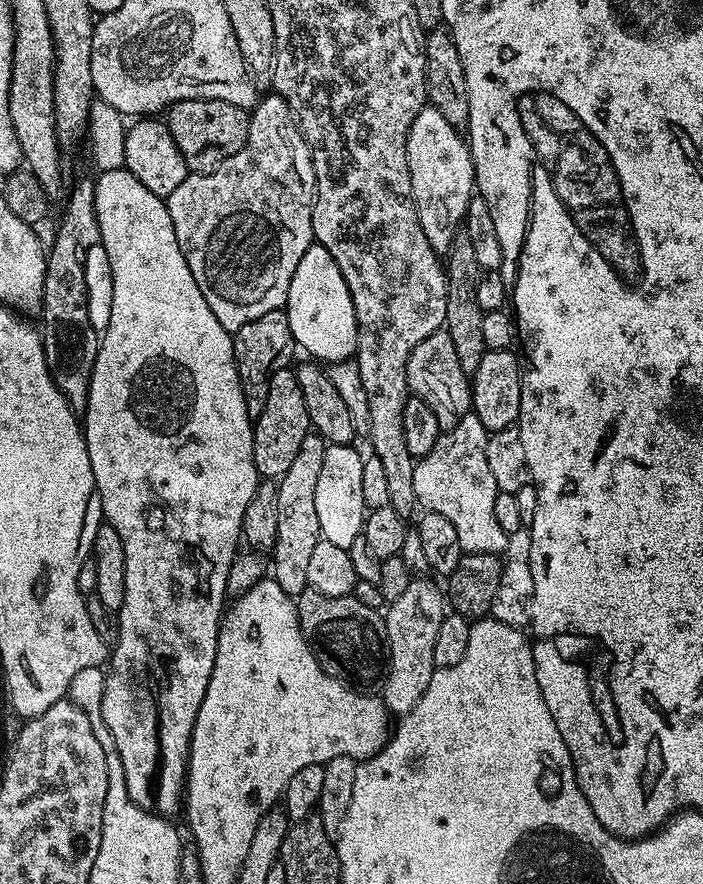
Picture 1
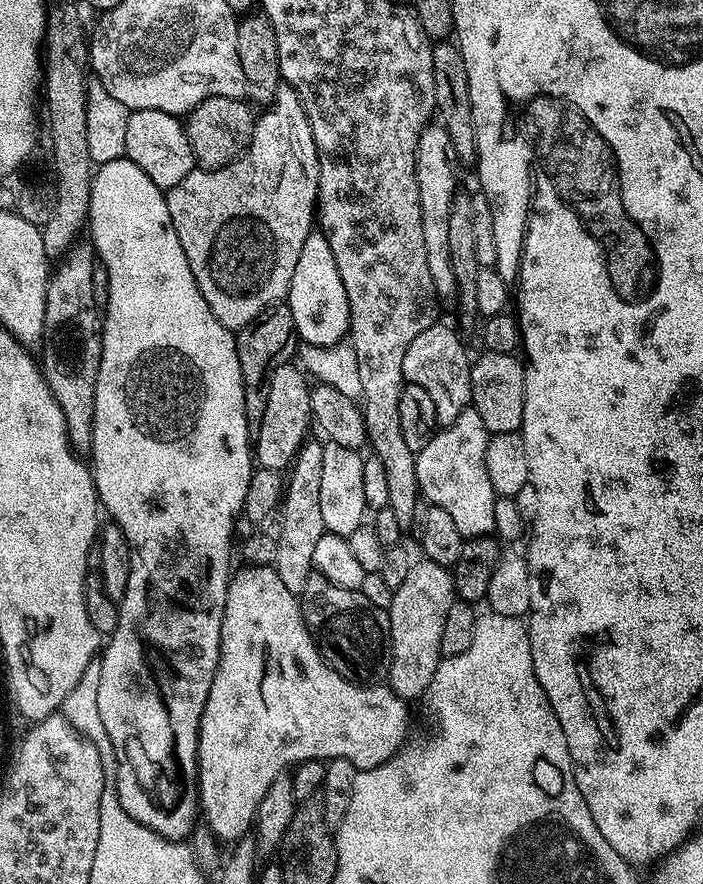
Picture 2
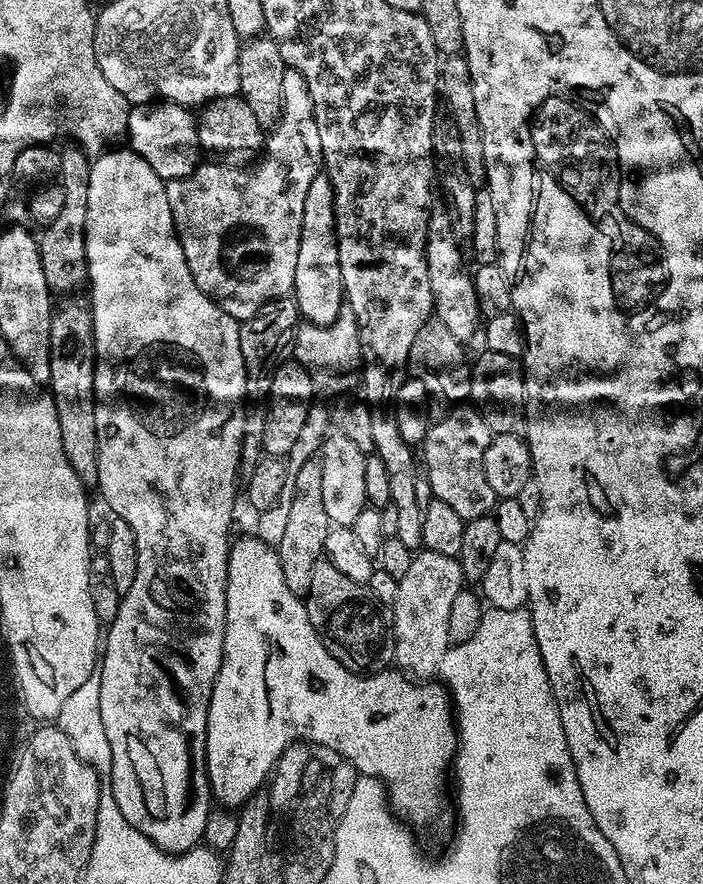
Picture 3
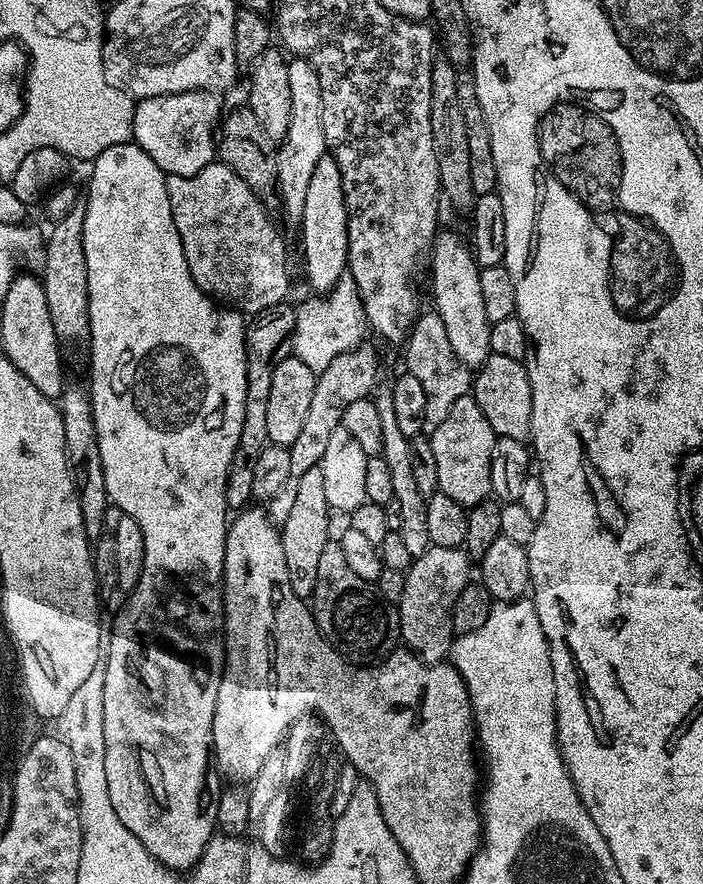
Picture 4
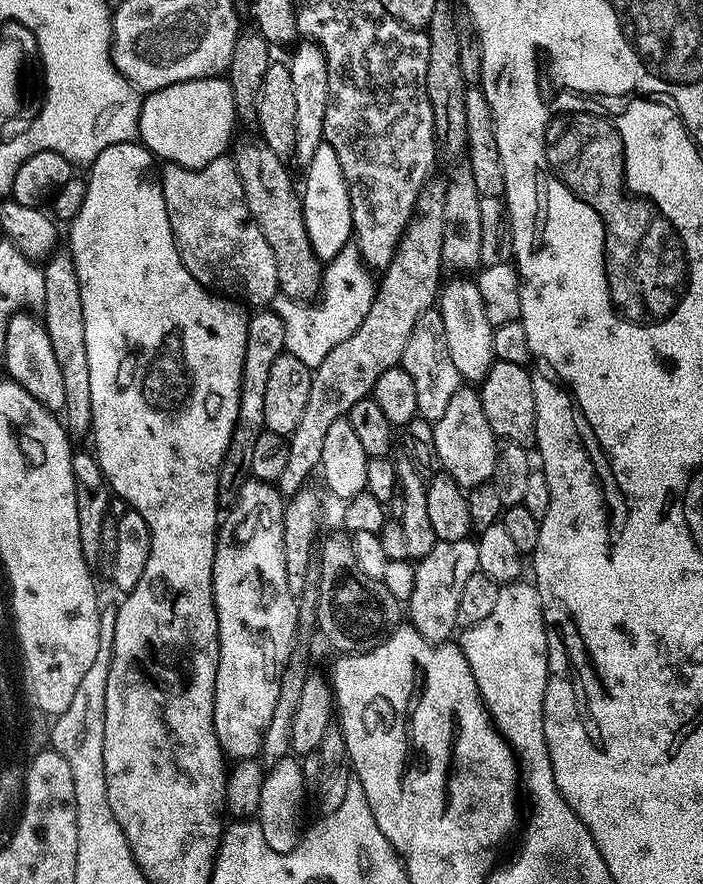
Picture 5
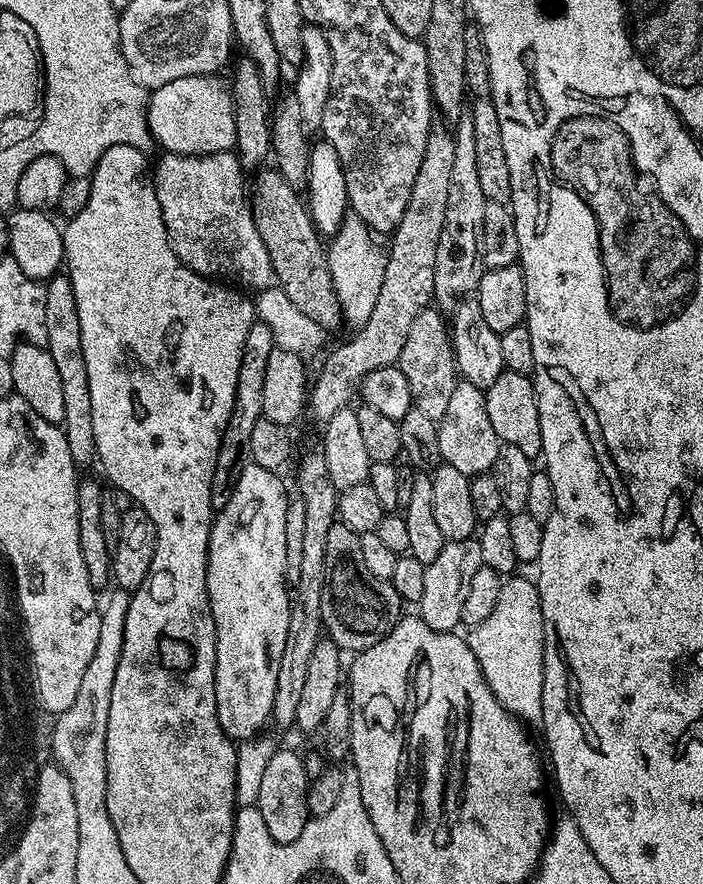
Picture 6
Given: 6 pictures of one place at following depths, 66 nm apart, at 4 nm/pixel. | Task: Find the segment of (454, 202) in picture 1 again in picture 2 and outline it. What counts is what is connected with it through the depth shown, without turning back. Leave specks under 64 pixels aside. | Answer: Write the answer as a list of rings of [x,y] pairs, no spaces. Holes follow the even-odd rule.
[[[429,123],[418,138],[416,177],[422,210],[422,238],[426,238],[426,266],[430,266],[430,278],[434,278],[436,294],[441,301],[456,296],[454,269],[450,266],[448,250],[451,206],[458,191],[456,168],[458,169],[458,164],[453,157],[452,143],[446,130],[439,123]]]

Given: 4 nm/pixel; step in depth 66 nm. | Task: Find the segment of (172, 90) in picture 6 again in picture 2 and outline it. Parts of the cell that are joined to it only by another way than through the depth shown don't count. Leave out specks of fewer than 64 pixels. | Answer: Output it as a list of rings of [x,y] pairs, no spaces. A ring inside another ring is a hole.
[[[162,110],[129,111],[124,156],[134,162],[134,166],[139,166],[150,177],[150,182],[154,182],[154,186],[165,190],[178,186],[178,182],[182,182],[182,178],[197,167],[181,117]]]

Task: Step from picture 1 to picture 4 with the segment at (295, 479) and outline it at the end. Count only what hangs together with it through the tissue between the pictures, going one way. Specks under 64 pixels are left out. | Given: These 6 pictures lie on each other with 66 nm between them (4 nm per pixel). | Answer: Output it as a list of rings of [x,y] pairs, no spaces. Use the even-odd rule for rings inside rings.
[[[317,466],[307,470],[299,479],[294,506],[280,528],[282,554],[286,554],[286,574],[290,574],[290,590],[302,598],[311,597],[314,582],[318,578],[320,555],[330,542],[328,516],[330,509],[326,502],[326,486],[322,483],[322,470]]]

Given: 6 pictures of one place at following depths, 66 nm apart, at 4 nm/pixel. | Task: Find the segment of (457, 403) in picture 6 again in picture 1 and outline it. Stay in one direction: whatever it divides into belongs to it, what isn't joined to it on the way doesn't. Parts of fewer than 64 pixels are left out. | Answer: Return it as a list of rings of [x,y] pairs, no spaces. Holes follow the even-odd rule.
[[[468,412],[458,426],[441,431],[430,454],[419,457],[414,466],[414,494],[416,503],[424,512],[442,514],[458,533],[458,542],[464,553],[503,553],[510,540],[509,533],[498,526],[494,518],[494,498],[497,486],[490,462],[486,462],[489,432],[475,412]]]

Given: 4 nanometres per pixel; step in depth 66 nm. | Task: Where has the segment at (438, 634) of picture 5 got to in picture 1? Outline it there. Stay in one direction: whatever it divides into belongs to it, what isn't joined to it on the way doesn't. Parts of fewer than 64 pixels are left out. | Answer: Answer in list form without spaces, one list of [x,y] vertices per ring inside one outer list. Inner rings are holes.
[[[413,578],[410,586],[406,586],[403,594],[391,601],[383,613],[388,635],[388,675],[384,677],[382,699],[392,714],[409,712],[418,698],[426,694],[426,686],[430,686],[432,673],[436,671],[434,641],[446,615],[446,596],[435,579],[420,579],[424,578]]]

